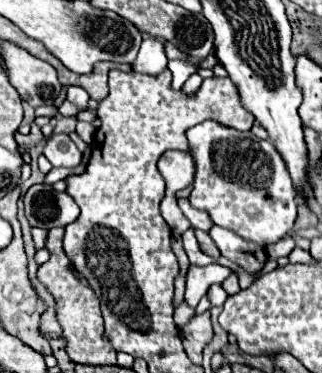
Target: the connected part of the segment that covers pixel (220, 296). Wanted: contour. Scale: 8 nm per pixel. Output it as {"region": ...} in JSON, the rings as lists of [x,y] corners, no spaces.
{"region":[[[213,284],[207,294],[209,294],[209,300],[211,300],[211,306],[223,306],[223,302],[227,300],[227,292],[223,290],[221,284]]]}

